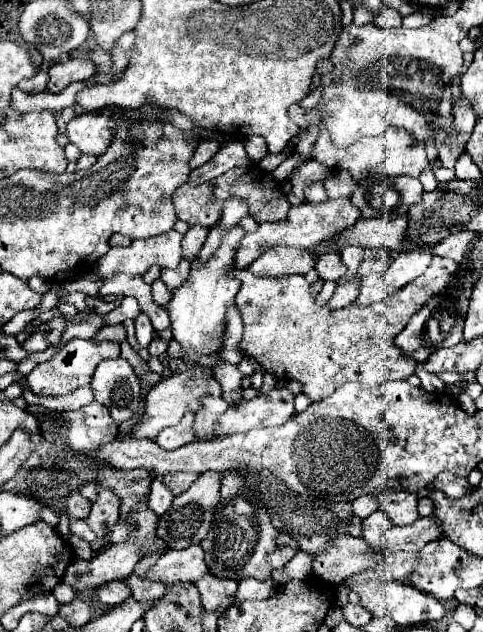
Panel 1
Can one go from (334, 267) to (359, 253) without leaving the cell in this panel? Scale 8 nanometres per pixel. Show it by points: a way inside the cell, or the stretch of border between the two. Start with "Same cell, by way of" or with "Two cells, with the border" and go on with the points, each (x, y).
Two cells, with the border (338, 283), (338, 281), (346, 274), (347, 271), (347, 267), (345, 266), (345, 264), (343, 264), (339, 252)

